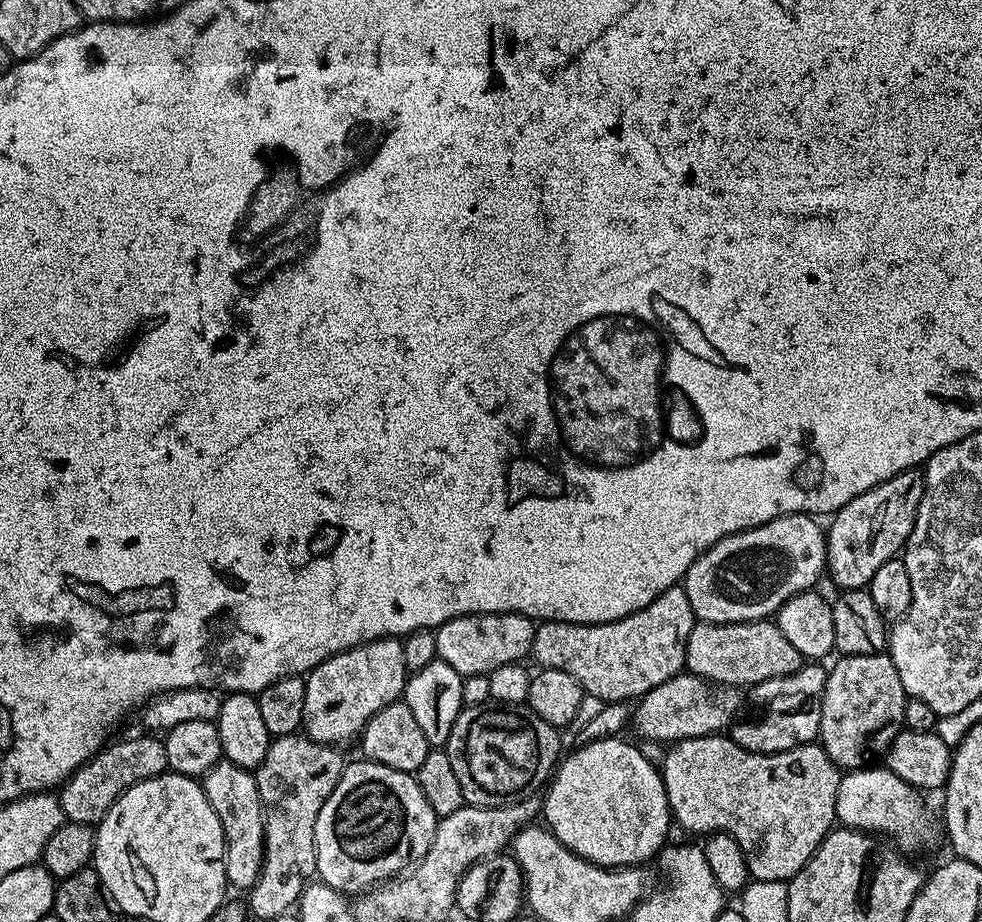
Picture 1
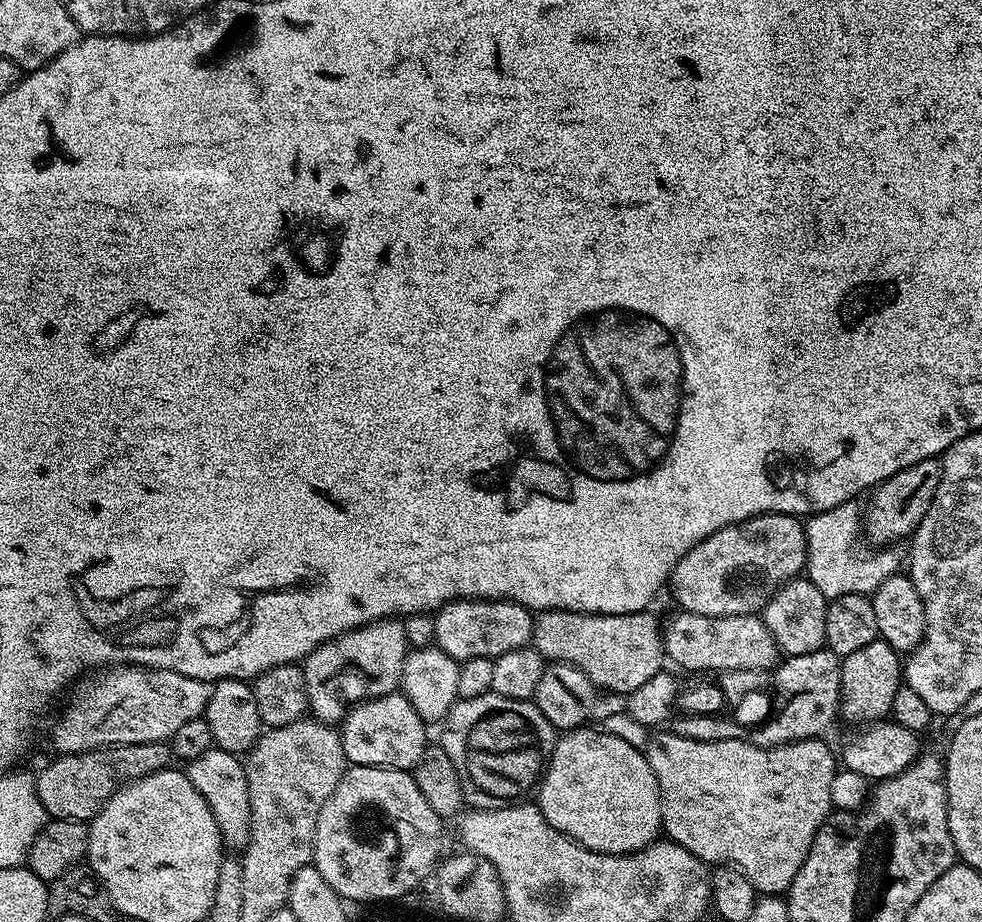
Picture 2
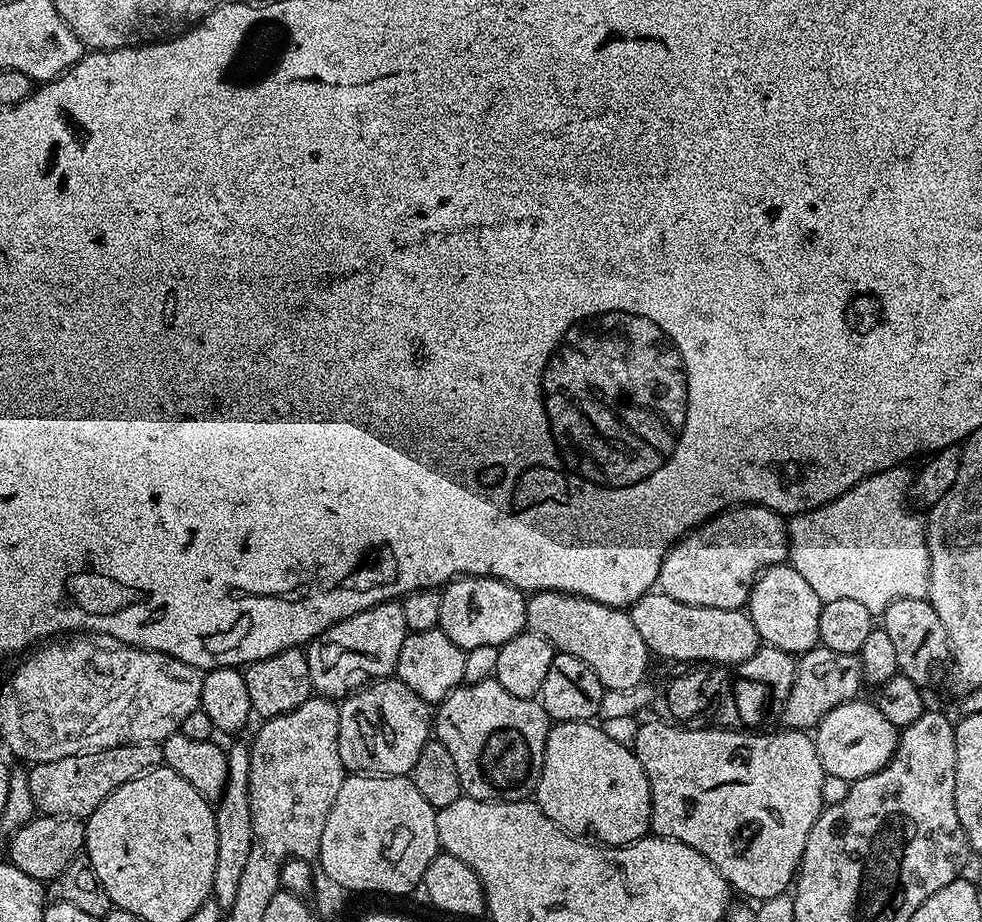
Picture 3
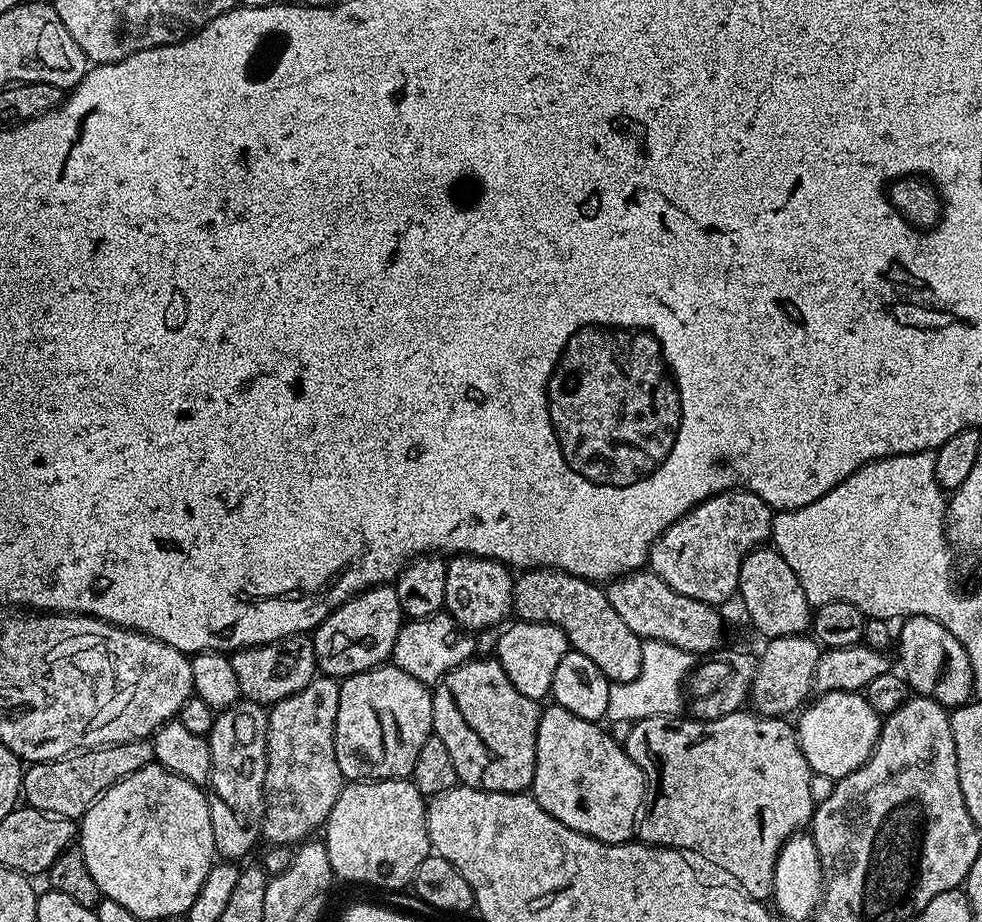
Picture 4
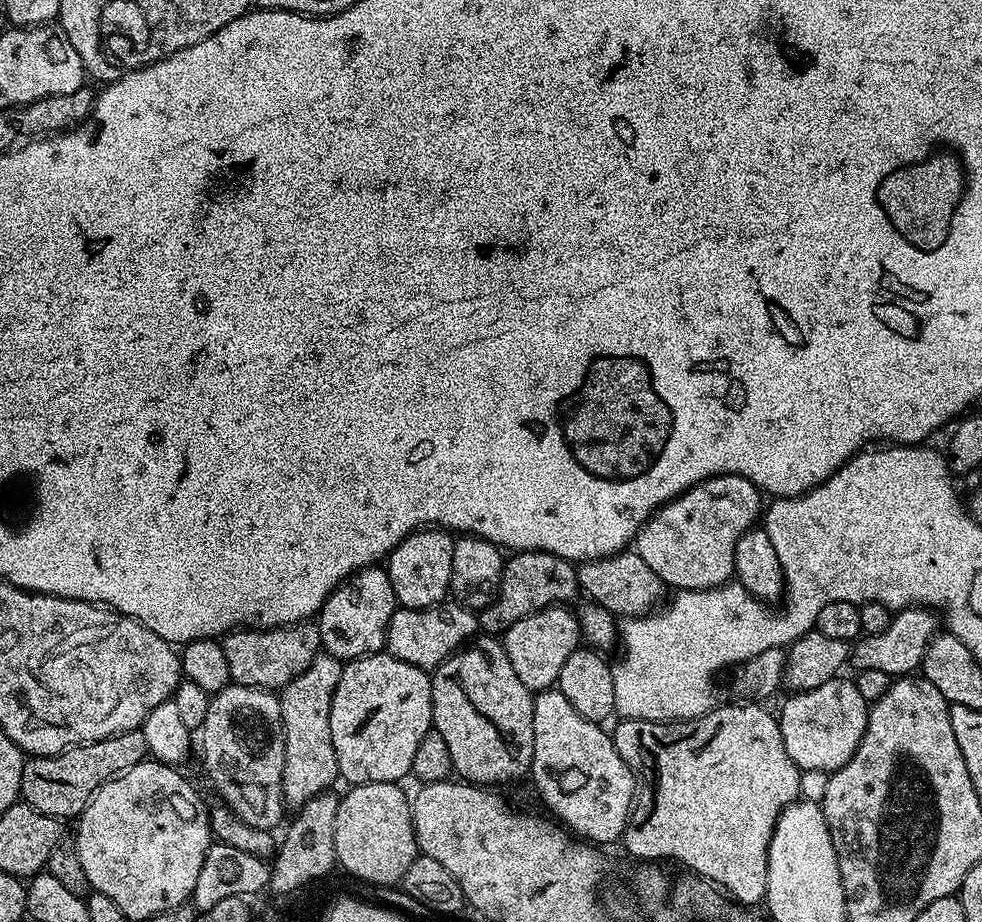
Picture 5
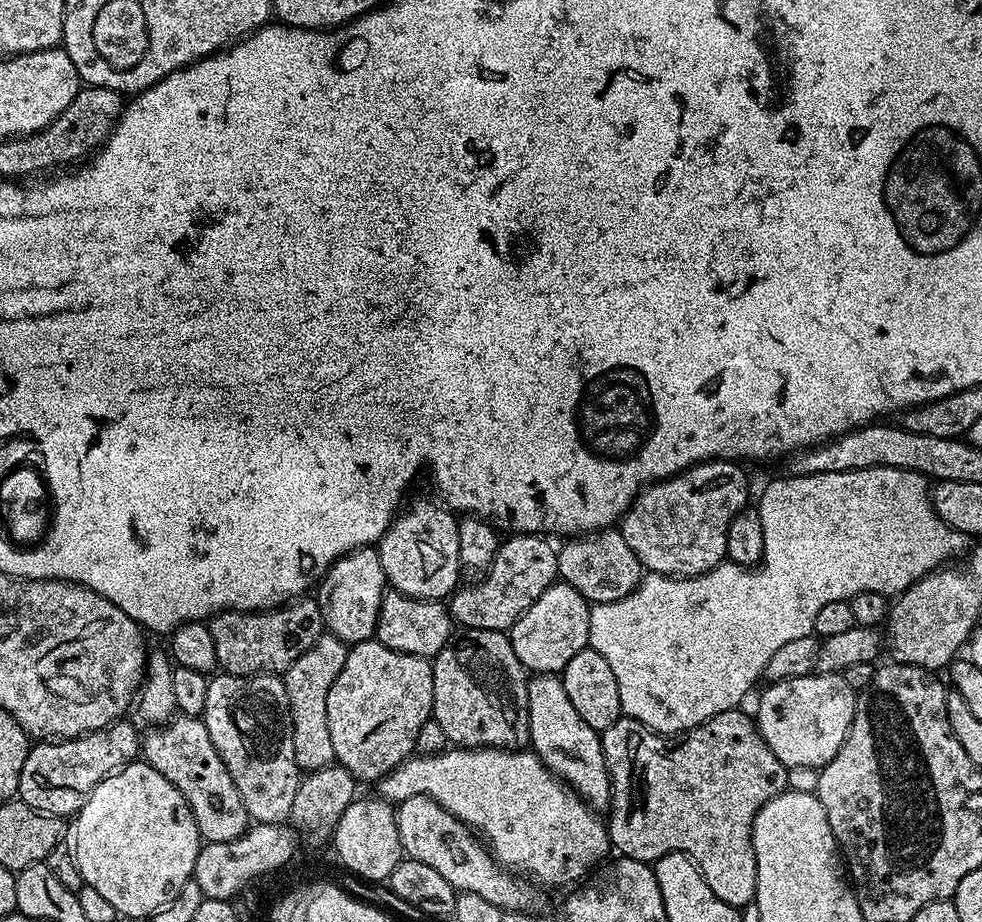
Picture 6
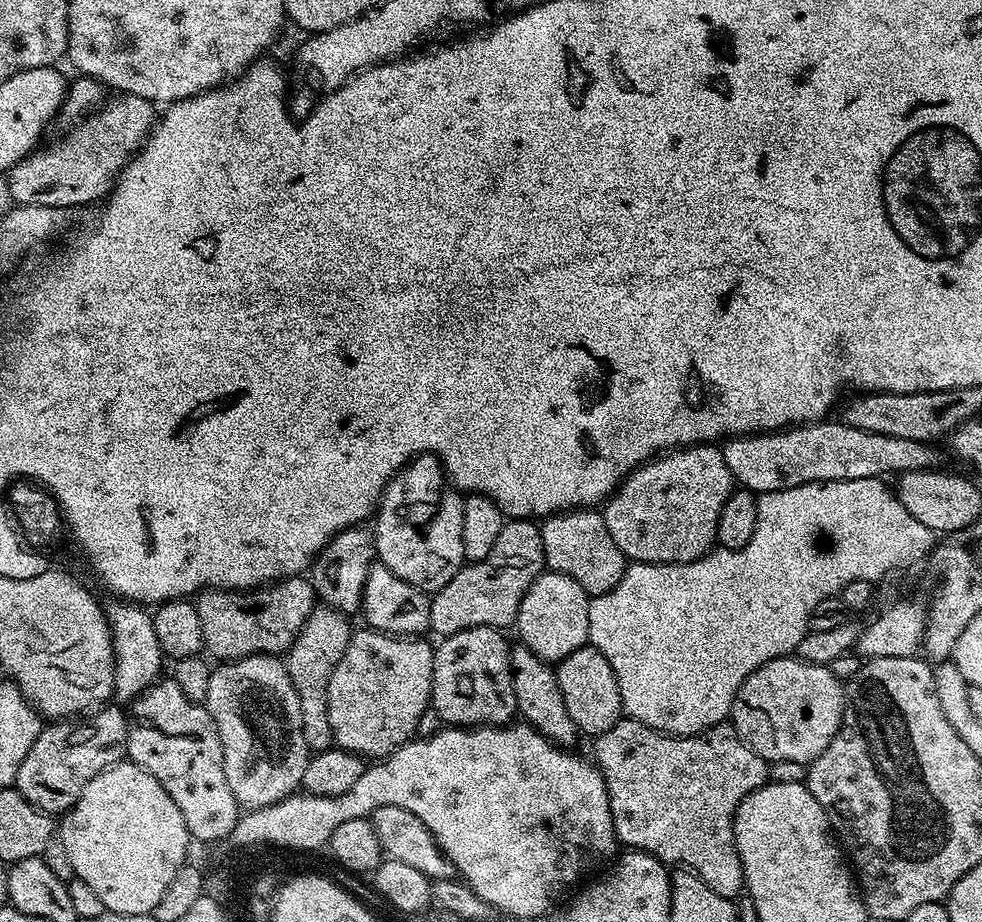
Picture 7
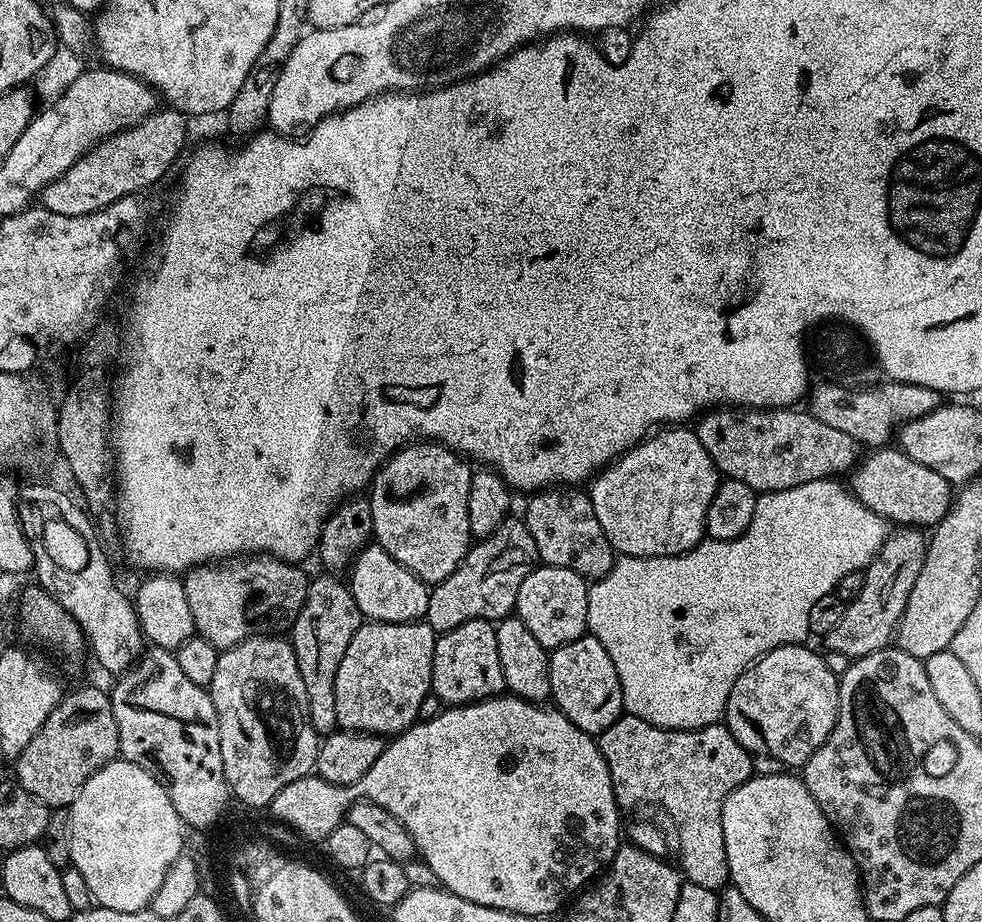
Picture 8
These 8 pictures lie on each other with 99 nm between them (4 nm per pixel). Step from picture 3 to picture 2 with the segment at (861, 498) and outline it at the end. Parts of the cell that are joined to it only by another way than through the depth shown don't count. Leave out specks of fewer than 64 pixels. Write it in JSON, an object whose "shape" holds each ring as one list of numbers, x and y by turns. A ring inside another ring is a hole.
{"shape":[[847,500,842,506,834,506,825,512,817,512,807,517,804,524,806,538,806,578,828,600,836,600,846,594,862,594,868,596,875,592,878,585,886,582,886,578,897,575,900,564,892,550,876,550,863,552,856,545,862,536,862,512,856,500]]}

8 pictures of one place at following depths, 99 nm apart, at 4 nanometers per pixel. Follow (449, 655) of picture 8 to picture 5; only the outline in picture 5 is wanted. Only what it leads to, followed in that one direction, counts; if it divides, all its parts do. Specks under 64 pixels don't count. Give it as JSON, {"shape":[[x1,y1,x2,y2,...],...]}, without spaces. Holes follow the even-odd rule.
{"shape":[[488,634,481,635,475,642,448,657,431,673,431,678,432,727,446,741,455,775,461,781,477,786,496,786,492,784,504,784,507,780,527,777,531,773,534,758,534,693,522,686,499,639]]}

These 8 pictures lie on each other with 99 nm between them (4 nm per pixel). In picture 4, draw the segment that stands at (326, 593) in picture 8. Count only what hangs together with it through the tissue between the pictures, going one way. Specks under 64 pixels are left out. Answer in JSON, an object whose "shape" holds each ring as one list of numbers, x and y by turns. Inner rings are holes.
{"shape":[[317,675,316,679,306,686,306,690,298,690,290,698,271,705,268,712,268,765,266,766,266,782,264,783,264,830,263,839,272,846,296,846,309,839,313,834,319,833,328,823,330,810,334,810,334,802,338,802,338,794,345,786,342,770,338,770,338,754,334,750,334,730,338,718,338,694,340,693,340,680,335,676]]}

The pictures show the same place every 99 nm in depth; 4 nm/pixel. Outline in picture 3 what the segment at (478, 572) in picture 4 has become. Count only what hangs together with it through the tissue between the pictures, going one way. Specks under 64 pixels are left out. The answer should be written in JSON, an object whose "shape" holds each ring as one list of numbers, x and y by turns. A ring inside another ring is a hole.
{"shape":[[457,576,443,585,440,592,442,614,439,627,454,642,454,646,473,654,479,648,495,650,510,638,528,628,525,593,516,589,515,584,507,584,500,578,489,576]]}

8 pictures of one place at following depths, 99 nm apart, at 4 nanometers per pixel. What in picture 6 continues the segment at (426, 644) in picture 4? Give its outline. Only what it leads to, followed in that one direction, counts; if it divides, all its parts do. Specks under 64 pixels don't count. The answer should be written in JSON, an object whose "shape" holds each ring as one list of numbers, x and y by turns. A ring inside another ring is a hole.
{"shape":[[395,590,385,591,378,610,378,626,374,637,379,644,402,654,435,658,453,639,454,621,447,603,438,600,419,600]]}

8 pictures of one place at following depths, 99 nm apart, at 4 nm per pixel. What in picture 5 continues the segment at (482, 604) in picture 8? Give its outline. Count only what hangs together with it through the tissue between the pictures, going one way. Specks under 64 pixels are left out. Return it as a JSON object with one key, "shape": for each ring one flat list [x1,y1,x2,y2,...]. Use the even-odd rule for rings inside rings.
{"shape":[[512,552,504,561,500,589,492,603,479,609,481,629,488,634,502,634,514,622,543,608,564,606,578,596,580,578,573,561,558,558,555,552]]}

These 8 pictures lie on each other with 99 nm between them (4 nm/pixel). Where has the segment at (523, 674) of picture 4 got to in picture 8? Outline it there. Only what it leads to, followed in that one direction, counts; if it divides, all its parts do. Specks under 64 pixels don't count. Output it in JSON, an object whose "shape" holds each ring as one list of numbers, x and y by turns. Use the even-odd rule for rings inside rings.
{"shape":[[549,564,537,566,530,574,526,574,522,586,518,586,515,615,526,622,526,630,538,638,542,647,551,650,566,646,566,642,574,642,574,638,588,632,588,585,589,581,569,568]]}

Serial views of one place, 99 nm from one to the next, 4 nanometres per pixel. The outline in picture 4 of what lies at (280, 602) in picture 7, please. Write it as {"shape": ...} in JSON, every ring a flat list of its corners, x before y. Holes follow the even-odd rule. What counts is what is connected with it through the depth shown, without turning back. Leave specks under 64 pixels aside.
{"shape":[[301,634,288,636,285,640,275,640,269,644,259,644,253,648,240,648,230,656,234,666,234,675,238,677,238,690,241,697,261,706,271,706,298,694,298,690,306,690,310,682,316,679,318,669,316,667,316,655,312,645,311,635]]}

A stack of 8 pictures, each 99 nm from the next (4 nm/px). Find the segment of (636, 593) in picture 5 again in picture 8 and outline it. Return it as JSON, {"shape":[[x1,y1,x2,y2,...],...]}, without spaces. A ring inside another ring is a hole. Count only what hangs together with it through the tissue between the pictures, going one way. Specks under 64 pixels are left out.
{"shape":[[576,486,546,488,527,497,522,519,534,538,536,555,544,564,569,568,585,580,600,580,612,568,614,549,594,514,591,495]]}

